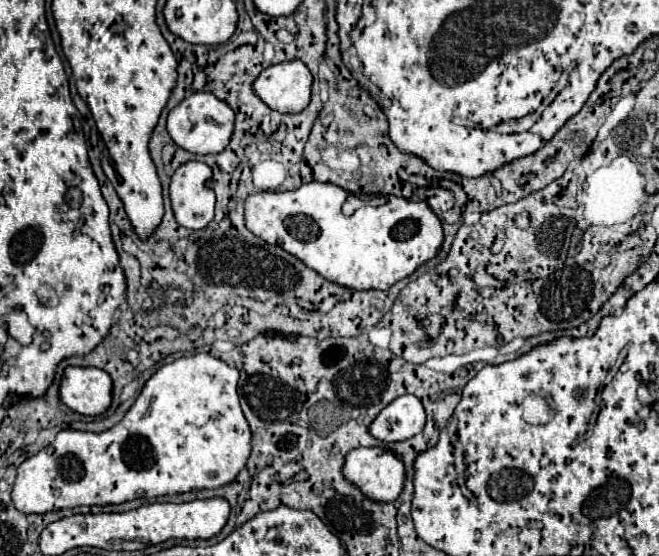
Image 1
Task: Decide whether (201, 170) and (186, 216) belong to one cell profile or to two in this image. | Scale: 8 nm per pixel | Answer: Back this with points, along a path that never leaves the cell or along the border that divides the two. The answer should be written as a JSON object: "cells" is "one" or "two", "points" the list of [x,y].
{"cells":"one","points":[[189,193]]}

